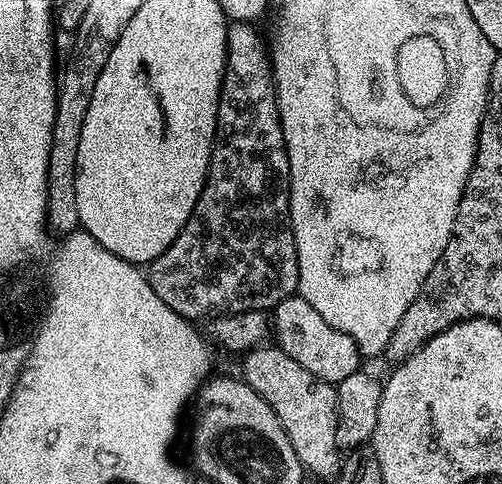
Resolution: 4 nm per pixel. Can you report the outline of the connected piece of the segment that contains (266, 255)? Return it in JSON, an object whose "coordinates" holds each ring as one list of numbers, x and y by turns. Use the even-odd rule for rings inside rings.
{"coordinates":[[232,22,227,29,227,68,223,70,223,84,219,94,219,104,217,105,217,129,215,130,215,144,211,150,211,160,207,170,207,180,201,189,201,197,197,197,197,205,185,221,181,233,146,268,147,283,173,309,173,313,183,316,184,319,192,321,206,320,208,317,216,315,232,315,233,313,245,313,246,311,266,311,270,312,283,299,289,298,299,290,298,285,298,257,295,248,294,231,291,228,290,220,290,173,289,157,287,156,287,146,283,140,283,126,279,120,279,102,275,96,275,73,271,69,271,56,268,44,263,44,263,39,259,36,258,26,250,22]]}

